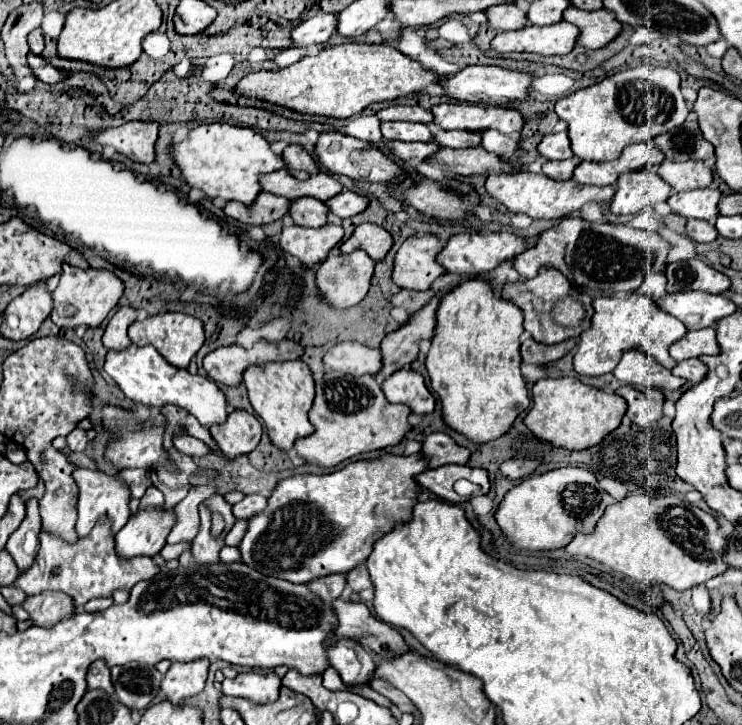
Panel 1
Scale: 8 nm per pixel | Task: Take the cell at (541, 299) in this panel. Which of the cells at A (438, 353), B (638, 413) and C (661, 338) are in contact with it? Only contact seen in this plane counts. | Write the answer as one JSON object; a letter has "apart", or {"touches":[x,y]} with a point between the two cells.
{"A":{"touches":[517,305]},"B":"apart","C":{"touches":[592,317]}}

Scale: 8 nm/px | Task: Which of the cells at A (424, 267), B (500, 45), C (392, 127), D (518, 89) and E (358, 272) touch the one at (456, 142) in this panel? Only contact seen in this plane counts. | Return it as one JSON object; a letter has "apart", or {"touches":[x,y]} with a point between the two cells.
{"A":"apart","B":"apart","C":{"touches":[431,132]},"D":"apart","E":"apart"}

